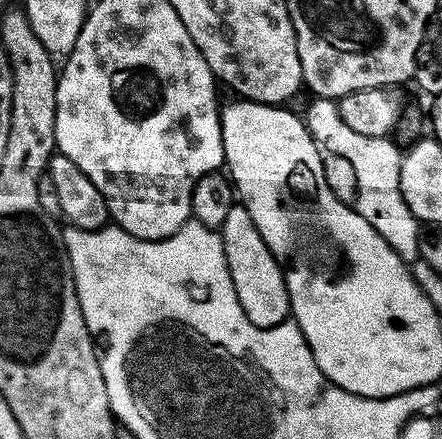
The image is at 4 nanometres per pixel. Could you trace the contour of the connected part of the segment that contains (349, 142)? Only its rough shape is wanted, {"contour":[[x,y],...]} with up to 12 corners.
{"contour":[[315,97],[306,127],[358,178],[356,211],[412,265],[419,220],[399,185],[390,138],[348,128],[336,102]]}

